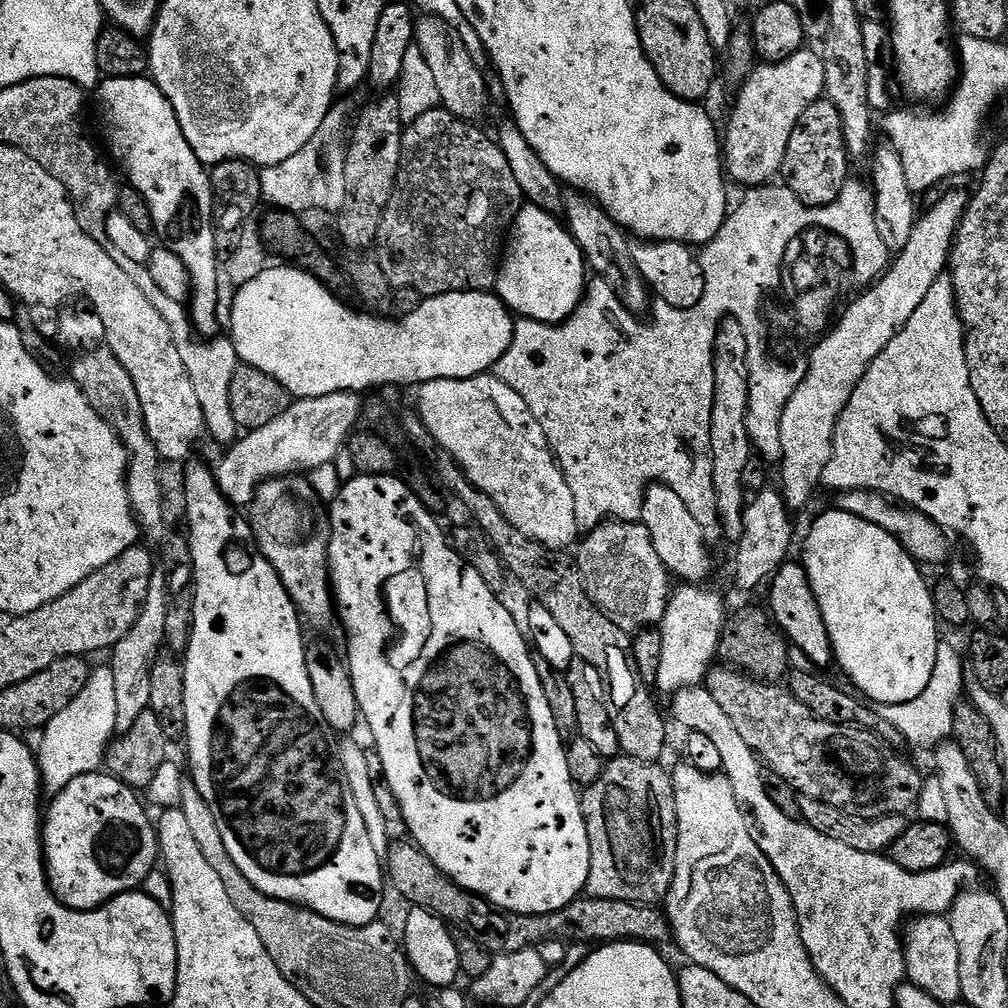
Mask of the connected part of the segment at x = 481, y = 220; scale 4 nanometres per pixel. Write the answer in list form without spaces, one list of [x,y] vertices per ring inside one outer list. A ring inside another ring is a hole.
[[[443,106],[427,109],[405,127],[396,189],[384,211],[384,217],[380,223],[374,245],[375,259],[380,265],[382,274],[387,278],[393,289],[413,288],[418,290],[421,297],[424,298],[441,296],[451,292],[492,292],[495,289],[498,257],[502,252],[502,241],[525,203],[525,198],[524,191],[521,190],[517,180],[514,179],[514,174],[510,170],[510,162],[506,162],[506,154],[502,154],[499,143],[493,137],[491,140],[482,129],[476,127],[480,126],[467,120],[459,120],[457,116],[450,114]]]

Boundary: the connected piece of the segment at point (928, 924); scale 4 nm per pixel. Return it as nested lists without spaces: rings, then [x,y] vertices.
[[[947,915],[917,916],[907,928],[902,936],[907,979],[916,988],[930,994],[930,998],[934,998],[942,1006],[957,1003],[962,990],[962,970],[958,941],[954,938],[954,930],[950,930]]]

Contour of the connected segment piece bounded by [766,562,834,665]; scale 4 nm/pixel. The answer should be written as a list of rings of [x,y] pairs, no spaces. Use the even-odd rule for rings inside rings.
[[[785,562],[777,570],[767,585],[770,615],[777,628],[784,633],[789,645],[796,648],[812,664],[832,664],[832,643],[826,630],[826,622],[822,618],[822,610],[818,606],[818,598],[810,586],[810,578],[803,563]]]

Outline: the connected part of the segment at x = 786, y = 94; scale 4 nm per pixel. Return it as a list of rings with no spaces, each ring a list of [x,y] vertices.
[[[801,50],[790,54],[777,64],[757,63],[748,77],[739,85],[740,94],[736,105],[732,108],[732,117],[728,120],[728,129],[722,132],[722,159],[729,177],[744,184],[745,189],[767,186],[781,175],[786,158],[786,146],[790,146],[790,134],[794,134],[794,126],[798,126],[798,118],[810,110],[814,101],[824,96],[826,70],[824,58],[819,51]]]

